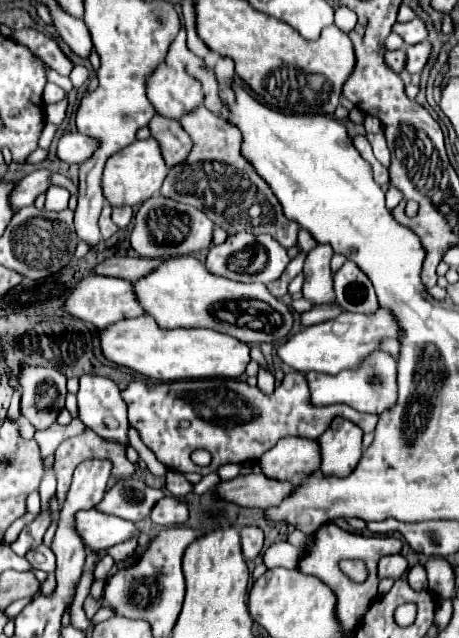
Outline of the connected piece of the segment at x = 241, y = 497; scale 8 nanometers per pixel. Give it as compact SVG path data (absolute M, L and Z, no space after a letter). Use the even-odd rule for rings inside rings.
M243 474L215 486L217 498L245 508L277 506L281 504L285 494L289 494L289 490L293 490L293 484L277 482L265 478L263 474Z

